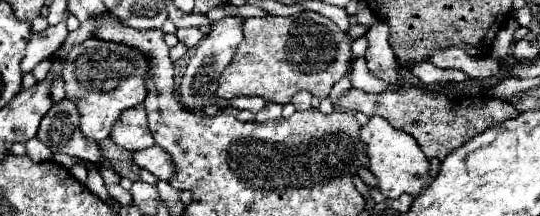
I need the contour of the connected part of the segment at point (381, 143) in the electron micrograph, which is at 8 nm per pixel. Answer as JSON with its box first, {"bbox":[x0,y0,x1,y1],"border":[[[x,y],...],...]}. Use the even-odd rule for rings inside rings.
{"bbox":[360,118,430,200],"border":[[[370,118],[370,122],[360,130],[360,142],[366,146],[368,170],[374,174],[376,188],[384,198],[396,200],[402,194],[418,196],[428,186],[430,162],[414,142],[414,138],[410,138],[406,132],[394,130],[384,118]]]}

